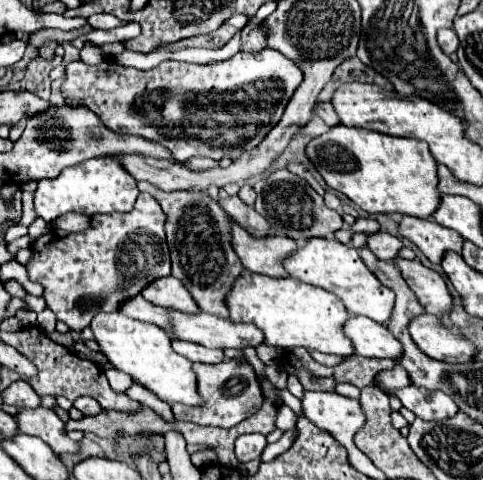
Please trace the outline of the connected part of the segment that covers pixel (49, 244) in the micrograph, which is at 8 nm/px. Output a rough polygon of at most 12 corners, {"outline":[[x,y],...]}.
{"outline":[[161,205],[31,247],[31,281],[81,333],[171,275]]}

